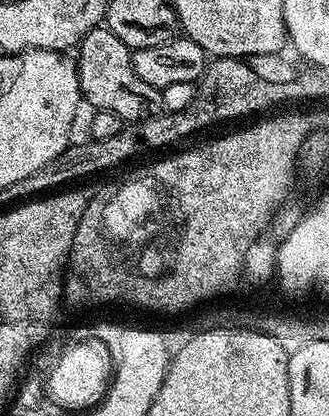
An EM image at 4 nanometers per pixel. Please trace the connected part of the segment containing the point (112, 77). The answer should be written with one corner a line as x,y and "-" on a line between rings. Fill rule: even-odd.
96,26
94,30
87,32
87,36
83,36
75,50
75,61
82,99
86,103
90,102
94,111
115,112
122,123
136,124
162,109
161,91
139,80
133,67
133,51
108,26

